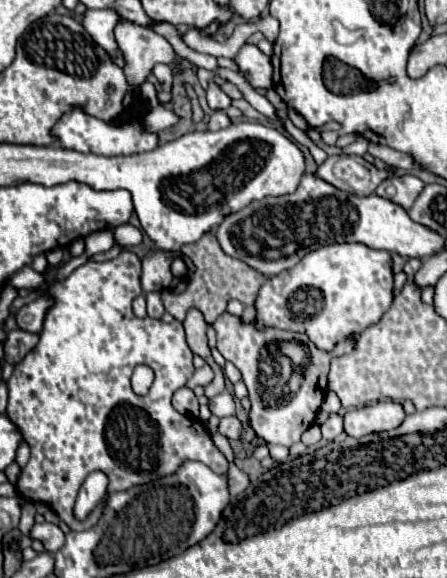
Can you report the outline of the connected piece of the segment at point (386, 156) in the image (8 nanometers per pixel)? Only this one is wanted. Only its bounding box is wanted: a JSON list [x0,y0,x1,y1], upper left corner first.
[368,144,416,170]

